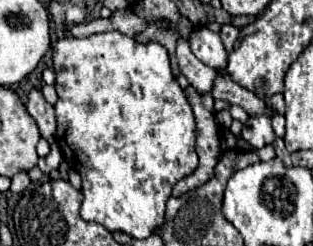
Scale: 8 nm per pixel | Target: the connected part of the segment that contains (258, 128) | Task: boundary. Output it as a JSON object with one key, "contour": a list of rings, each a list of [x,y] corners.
{"contour":[[[267,115],[249,117],[249,121],[243,125],[241,137],[253,149],[261,149],[265,145],[271,145],[275,141],[275,133],[273,133],[273,127],[271,127],[271,119]]]}

